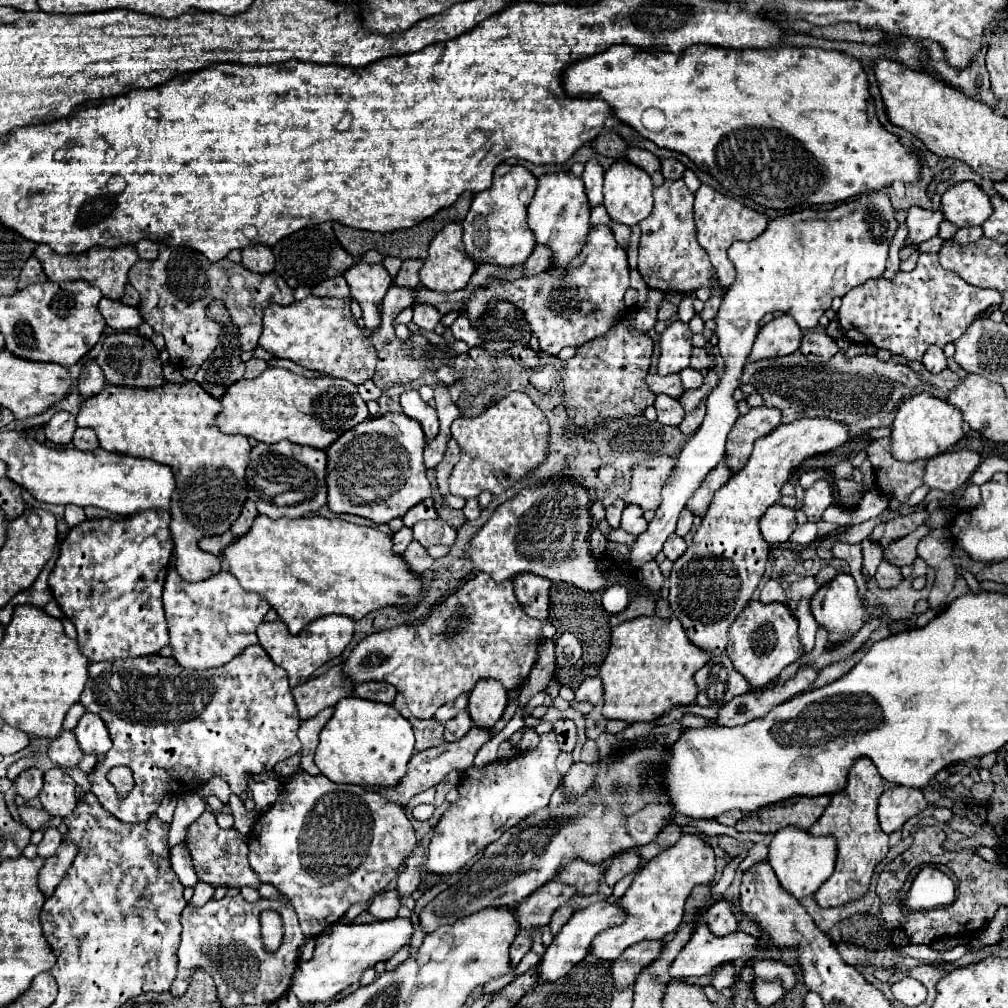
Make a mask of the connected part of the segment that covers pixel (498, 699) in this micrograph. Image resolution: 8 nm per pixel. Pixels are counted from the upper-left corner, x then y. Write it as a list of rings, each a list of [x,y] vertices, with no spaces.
[[[480,679],[470,691],[468,713],[478,727],[494,727],[508,703],[508,691],[496,679]]]

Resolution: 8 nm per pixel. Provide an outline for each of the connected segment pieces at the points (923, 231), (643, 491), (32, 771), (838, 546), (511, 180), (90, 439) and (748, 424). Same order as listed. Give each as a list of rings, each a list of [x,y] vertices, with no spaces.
[[[912,207],[908,209],[908,227],[910,227],[910,233],[908,237],[914,241],[914,245],[934,237],[940,229],[940,223],[942,223],[944,215],[942,211],[932,211],[932,209],[920,209],[920,207]]]
[[[654,457],[640,461],[632,467],[632,479],[630,489],[620,499],[628,505],[638,505],[644,511],[646,509],[658,509],[662,497],[660,491],[668,479],[668,473],[672,471],[672,457]]]
[[[30,767],[24,773],[20,773],[20,777],[16,777],[14,785],[16,785],[16,791],[20,797],[32,799],[40,793],[40,789],[44,785],[44,773],[38,767]]]
[[[835,543],[832,547],[833,556],[839,559],[844,559],[851,568],[851,575],[856,581],[858,593],[862,599],[866,592],[866,583],[861,574],[861,566],[863,555],[860,544]]]
[[[522,165],[496,169],[492,187],[474,197],[474,203],[466,219],[462,221],[462,227],[464,227],[462,241],[468,257],[474,263],[478,265],[492,263],[492,265],[510,267],[510,265],[524,263],[530,257],[530,253],[534,251],[536,239],[532,229],[526,223],[526,209],[534,197],[536,185],[538,185],[538,179]]]
[[[78,427],[72,443],[80,451],[96,451],[98,449],[98,437],[96,437],[94,429],[90,429],[90,427]]]
[[[754,407],[736,419],[726,443],[726,467],[730,473],[738,473],[744,467],[744,461],[748,461],[752,453],[754,441],[776,429],[780,419],[780,409],[770,407]]]

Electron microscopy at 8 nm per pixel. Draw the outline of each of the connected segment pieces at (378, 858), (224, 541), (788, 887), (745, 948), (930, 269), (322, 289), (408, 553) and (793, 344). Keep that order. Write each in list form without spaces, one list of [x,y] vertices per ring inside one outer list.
[[[298,771],[284,783],[278,801],[258,817],[250,839],[250,867],[258,873],[260,883],[274,885],[278,893],[292,901],[306,937],[318,937],[328,925],[338,923],[350,905],[370,901],[374,895],[382,893],[400,873],[404,859],[418,843],[404,807],[384,799],[374,789],[338,785],[324,775],[312,777],[304,771]]]
[[[228,531],[228,533],[220,535],[220,537],[204,537],[204,539],[200,539],[200,549],[220,557],[220,551],[224,551],[232,541],[236,541],[236,535],[232,531]]]
[[[784,827],[772,837],[768,863],[776,871],[780,887],[796,899],[814,895],[820,889],[820,885],[832,875],[834,861],[836,861],[834,837],[812,837],[798,827]]]
[[[698,925],[696,933],[692,933],[692,939],[686,943],[686,947],[678,953],[676,961],[670,965],[670,977],[672,979],[684,979],[684,977],[702,977],[702,975],[708,975],[712,973],[712,969],[716,969],[718,965],[722,963],[728,963],[728,961],[736,961],[736,959],[754,959],[754,957],[768,957],[768,959],[774,959],[774,961],[780,961],[782,955],[780,955],[780,949],[768,949],[768,951],[762,951],[760,949],[760,941],[748,933],[742,933],[742,931],[736,931],[732,935],[726,935],[726,937],[716,937],[708,931],[708,925]]]
[[[922,253],[914,271],[898,271],[894,279],[870,279],[846,293],[838,321],[844,335],[854,343],[888,349],[908,361],[922,361],[928,345],[944,347],[956,341],[982,311],[1000,303],[1002,295],[996,289],[972,287],[958,273],[944,269],[938,261],[938,253]]]
[[[332,277],[332,279],[322,281],[320,285],[312,287],[312,295],[318,295],[318,297],[350,297],[350,289],[348,289],[344,277]]]
[[[412,541],[408,545],[408,549],[402,553],[402,557],[408,561],[408,565],[416,571],[416,573],[424,573],[428,569],[432,569],[434,559],[428,555],[426,547],[422,547],[418,541]]]
[[[782,315],[778,319],[772,319],[766,327],[760,329],[748,361],[790,355],[798,351],[800,341],[802,341],[802,329],[796,325],[794,317]]]

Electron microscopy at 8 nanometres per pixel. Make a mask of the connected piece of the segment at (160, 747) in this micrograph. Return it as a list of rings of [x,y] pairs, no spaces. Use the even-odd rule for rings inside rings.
[[[260,645],[248,647],[228,665],[206,671],[182,669],[174,659],[159,654],[90,663],[88,681],[80,703],[86,707],[86,711],[102,717],[114,743],[106,753],[106,759],[98,761],[88,775],[92,793],[100,805],[108,809],[108,813],[124,823],[148,821],[166,795],[194,793],[214,775],[222,777],[232,787],[232,793],[240,795],[248,789],[248,775],[254,777],[268,773],[276,763],[300,751],[300,741],[296,735],[300,719],[296,715],[296,703],[292,699],[288,677],[284,669],[274,665]],[[116,765],[130,767],[134,775],[134,789],[126,797],[120,797],[106,779],[106,773]]]

